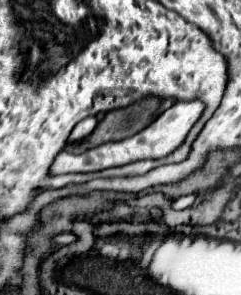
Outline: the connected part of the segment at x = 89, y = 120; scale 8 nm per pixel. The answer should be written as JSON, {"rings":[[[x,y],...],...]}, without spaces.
{"rings":[[[89,116],[77,123],[68,138],[68,144],[71,144],[74,141],[82,139],[90,134],[97,125],[97,122],[98,121],[95,116]]]}

